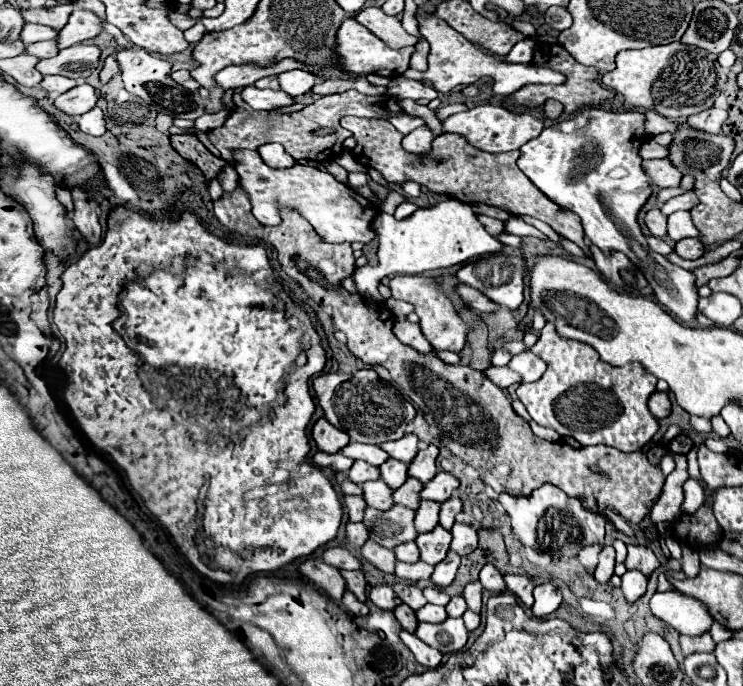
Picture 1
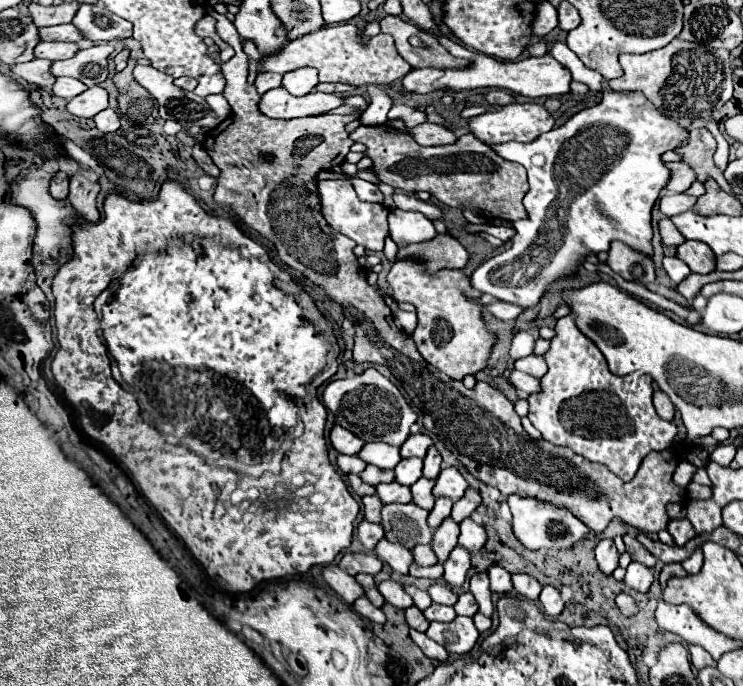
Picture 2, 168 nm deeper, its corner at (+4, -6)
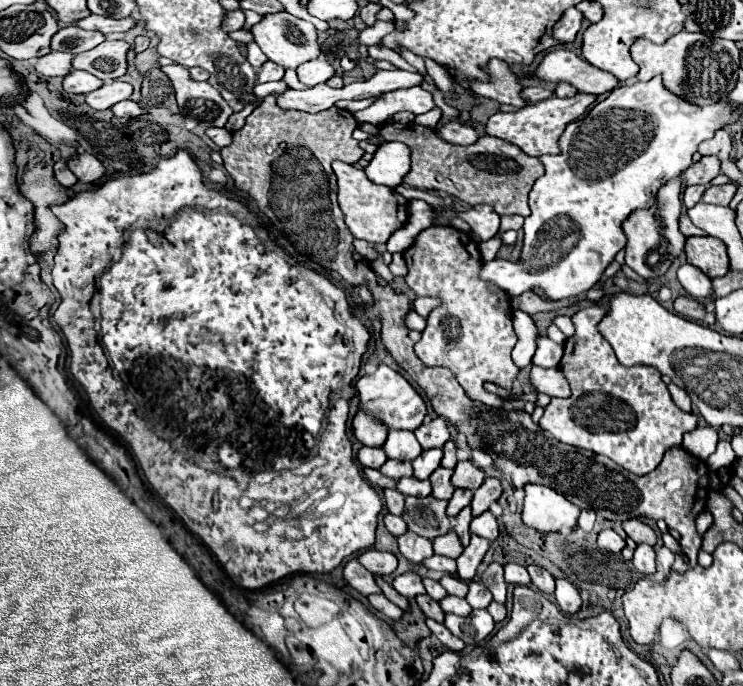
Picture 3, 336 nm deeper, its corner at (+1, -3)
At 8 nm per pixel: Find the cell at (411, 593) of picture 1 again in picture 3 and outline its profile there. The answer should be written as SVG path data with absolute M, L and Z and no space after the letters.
M424 578L424 586L426 586L426 594L428 594L430 598L434 598L434 600L442 600L442 598L448 594L448 592L442 588L442 584L436 582L436 580Z

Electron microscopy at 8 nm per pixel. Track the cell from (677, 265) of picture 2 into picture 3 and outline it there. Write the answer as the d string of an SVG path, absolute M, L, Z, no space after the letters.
M682 264L678 270L678 280L684 286L684 290L688 292L688 296L696 298L696 300L704 300L704 298L712 298L712 280L708 276L704 276L698 268L694 268L692 264Z

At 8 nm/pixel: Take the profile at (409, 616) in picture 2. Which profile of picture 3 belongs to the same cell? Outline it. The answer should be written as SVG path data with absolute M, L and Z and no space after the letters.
M422 594L422 596L416 596L416 602L418 602L418 606L422 608L422 612L426 614L426 618L434 618L434 620L438 620L438 622L444 622L444 612L442 612L442 608L440 608L440 604L436 602L436 600L432 600L428 594Z

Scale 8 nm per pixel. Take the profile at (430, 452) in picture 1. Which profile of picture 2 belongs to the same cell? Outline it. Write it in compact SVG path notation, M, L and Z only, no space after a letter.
M429 447L427 455L423 457L423 477L427 479L437 479L439 475L439 465L441 465L441 455L437 453L435 447Z

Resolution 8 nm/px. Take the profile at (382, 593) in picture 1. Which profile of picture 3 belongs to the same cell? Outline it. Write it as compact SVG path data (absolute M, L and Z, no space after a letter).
M406 572L402 576L398 576L392 586L406 598L414 598L418 594L424 594L424 584L422 584L422 578L416 574L416 572Z

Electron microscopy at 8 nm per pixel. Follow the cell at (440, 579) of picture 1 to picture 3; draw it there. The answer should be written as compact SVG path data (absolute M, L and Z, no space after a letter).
M472 536L470 544L464 548L464 552L456 558L458 562L458 576L466 582L470 582L476 576L476 570L484 558L484 554L490 548L490 540L482 540L482 536Z

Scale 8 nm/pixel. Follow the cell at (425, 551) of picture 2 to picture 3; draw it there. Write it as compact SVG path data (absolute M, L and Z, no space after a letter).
M448 532L444 536L434 538L434 552L442 554L442 556L450 556L450 558L458 558L462 554L464 546L460 544L458 536L454 532Z

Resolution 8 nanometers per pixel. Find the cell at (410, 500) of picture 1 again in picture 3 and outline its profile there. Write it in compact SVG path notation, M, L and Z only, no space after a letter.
M438 468L432 472L430 482L432 482L432 496L440 498L440 500L450 500L450 496L454 494L454 486L450 484L454 470L452 468Z

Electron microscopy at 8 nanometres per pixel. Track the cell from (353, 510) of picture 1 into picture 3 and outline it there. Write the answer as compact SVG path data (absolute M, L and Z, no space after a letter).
M384 490L384 498L386 498L386 506L388 506L388 512L390 514L402 514L402 508L404 508L404 500L406 496L398 490Z

